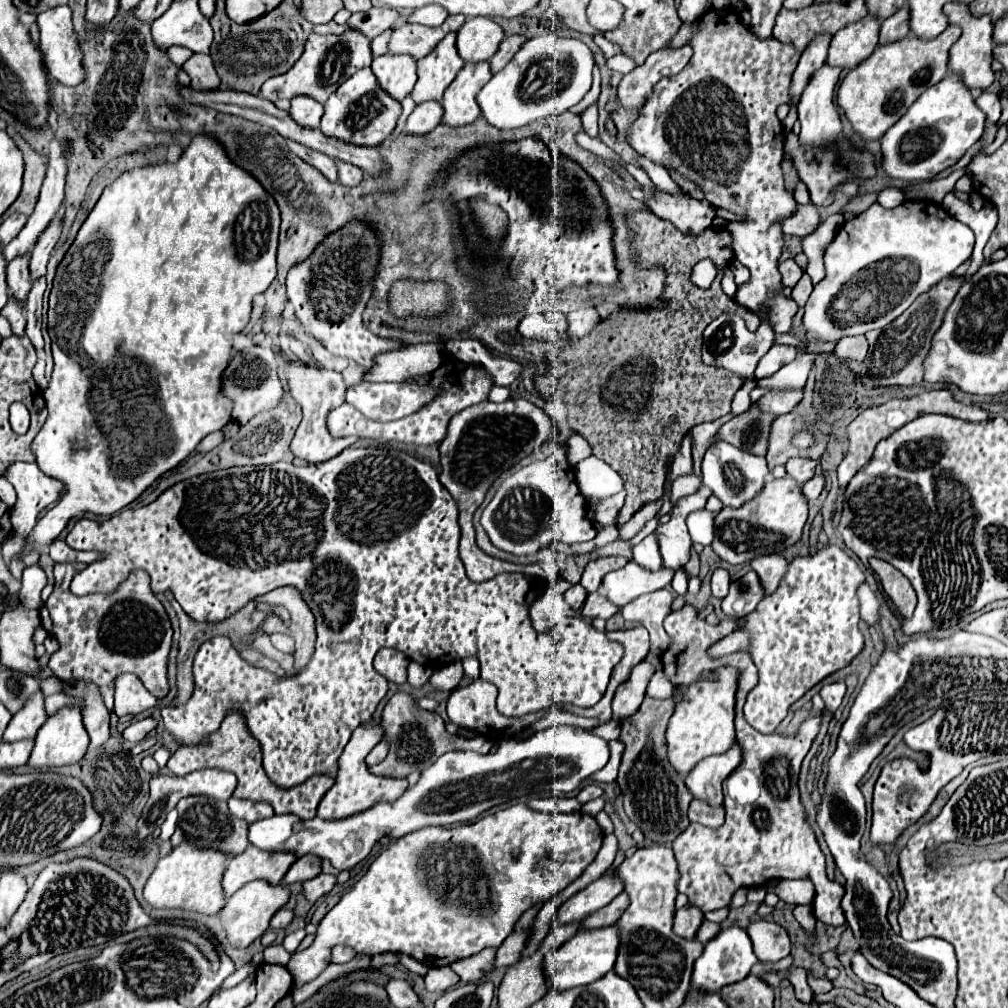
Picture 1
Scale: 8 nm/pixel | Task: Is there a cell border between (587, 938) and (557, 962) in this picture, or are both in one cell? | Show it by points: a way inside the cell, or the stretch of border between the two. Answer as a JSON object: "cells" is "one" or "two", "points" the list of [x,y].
{"cells":"one","points":[[573,953]]}

